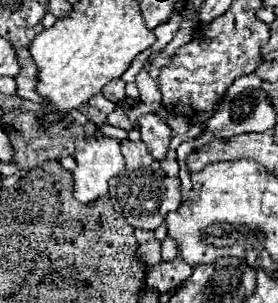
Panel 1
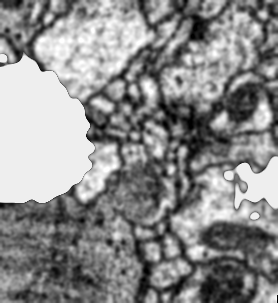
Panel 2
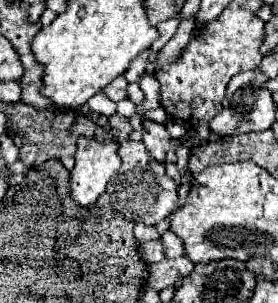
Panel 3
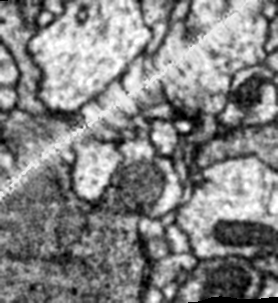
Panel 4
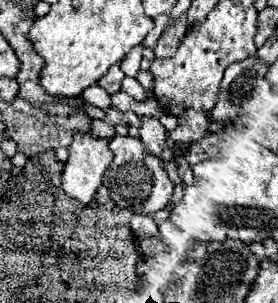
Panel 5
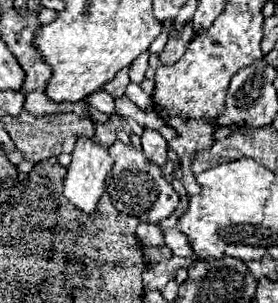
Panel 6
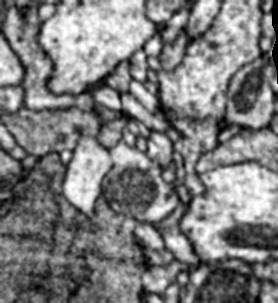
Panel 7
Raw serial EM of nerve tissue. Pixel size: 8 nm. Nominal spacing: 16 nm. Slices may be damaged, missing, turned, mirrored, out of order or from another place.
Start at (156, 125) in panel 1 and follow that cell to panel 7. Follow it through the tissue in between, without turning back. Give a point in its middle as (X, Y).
(160, 147)

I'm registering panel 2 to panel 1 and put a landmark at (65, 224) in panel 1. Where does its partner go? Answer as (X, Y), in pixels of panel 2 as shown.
(67, 223)

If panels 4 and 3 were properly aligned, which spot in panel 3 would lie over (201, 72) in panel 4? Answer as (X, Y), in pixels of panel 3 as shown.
(198, 78)

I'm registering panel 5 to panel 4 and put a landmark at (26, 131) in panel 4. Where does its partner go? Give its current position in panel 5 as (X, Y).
(27, 118)

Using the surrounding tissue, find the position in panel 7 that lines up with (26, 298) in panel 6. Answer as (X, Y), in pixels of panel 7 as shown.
(28, 291)

